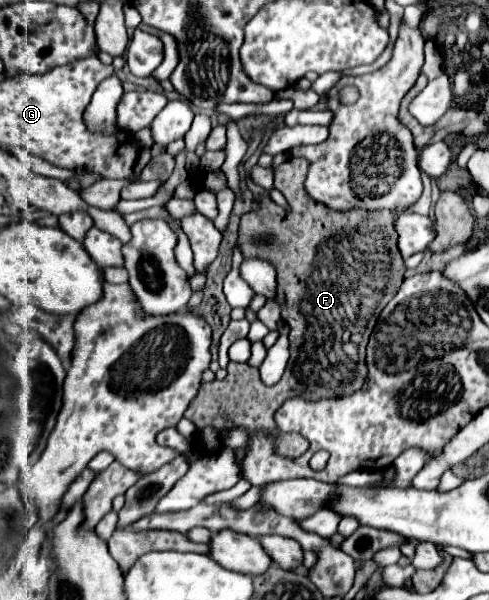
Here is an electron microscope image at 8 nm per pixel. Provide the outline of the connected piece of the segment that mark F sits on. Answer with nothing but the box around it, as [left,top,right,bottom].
[185,158,405,458]

